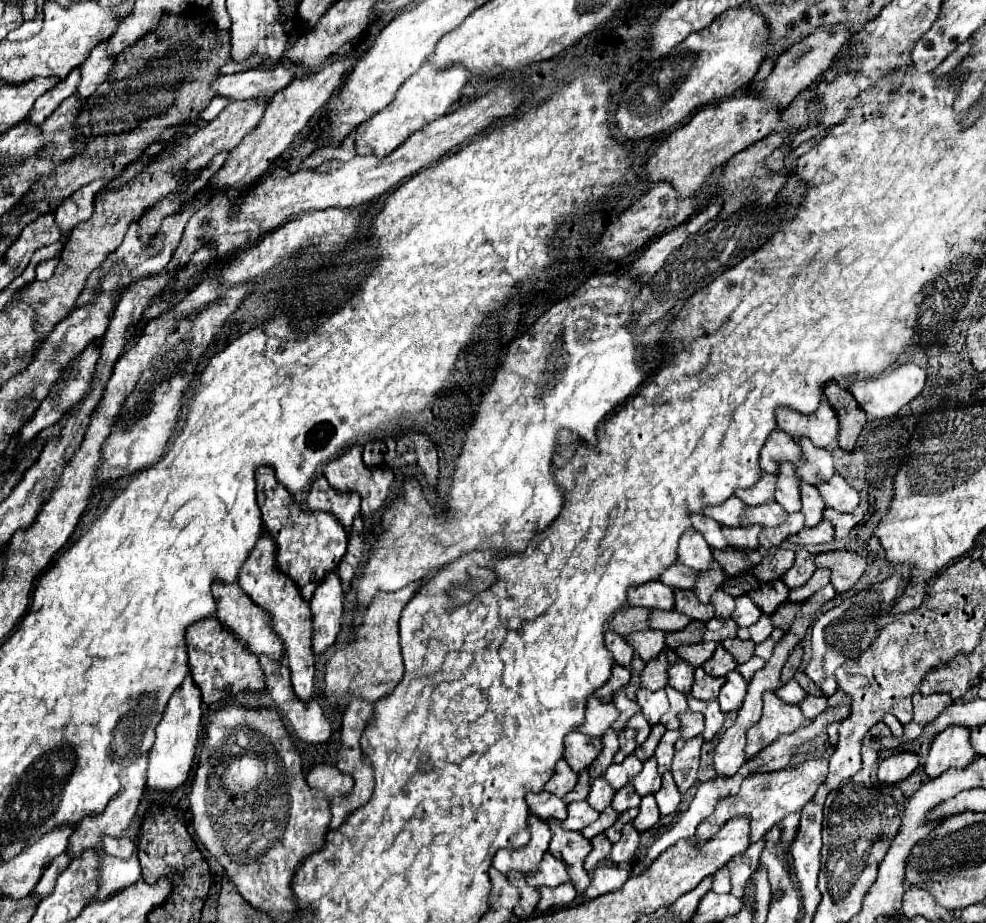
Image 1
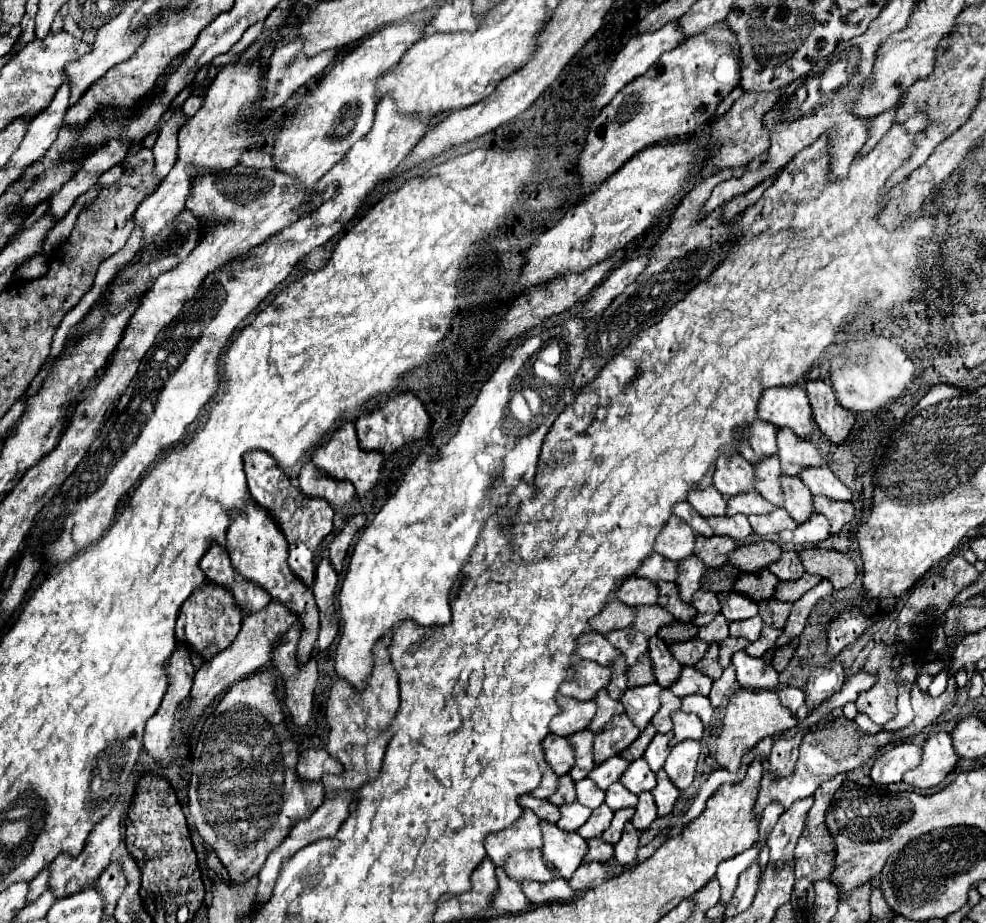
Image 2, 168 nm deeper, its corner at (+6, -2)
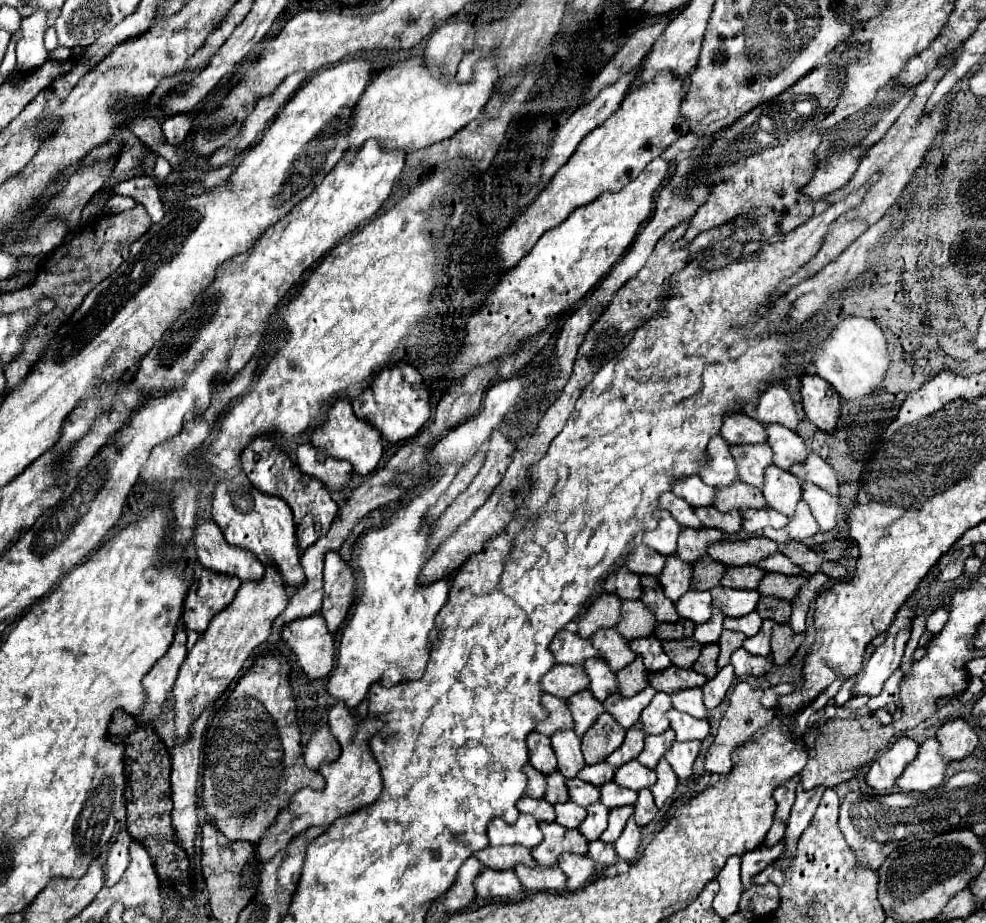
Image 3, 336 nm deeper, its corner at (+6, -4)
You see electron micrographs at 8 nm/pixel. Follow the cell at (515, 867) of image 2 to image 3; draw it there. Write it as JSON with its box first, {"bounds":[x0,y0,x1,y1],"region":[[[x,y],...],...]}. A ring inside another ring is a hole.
{"bounds":[473,845,539,871],"region":[[[511,845],[511,847],[485,847],[479,853],[473,853],[485,867],[497,869],[497,871],[505,871],[505,869],[513,869],[515,863],[523,863],[529,867],[539,869],[537,861],[531,857],[531,851],[527,847],[521,845]]]}

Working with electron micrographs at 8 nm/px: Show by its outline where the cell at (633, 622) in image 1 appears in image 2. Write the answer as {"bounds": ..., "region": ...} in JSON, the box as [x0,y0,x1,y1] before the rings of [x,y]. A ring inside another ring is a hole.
{"bounds":[589,599,635,635],"region":[[[613,599],[605,605],[605,609],[595,615],[589,625],[591,629],[607,635],[609,631],[615,631],[615,629],[625,629],[625,627],[631,627],[635,621],[635,609],[633,607],[627,607],[625,603]]]}

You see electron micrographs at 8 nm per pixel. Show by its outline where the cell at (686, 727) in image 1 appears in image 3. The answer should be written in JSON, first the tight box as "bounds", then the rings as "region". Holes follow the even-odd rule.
{"bounds":[667,709,709,741],"region":[[[677,709],[667,711],[667,719],[671,721],[671,729],[677,733],[677,741],[703,741],[709,735],[709,721],[697,719],[687,713],[679,713]]]}

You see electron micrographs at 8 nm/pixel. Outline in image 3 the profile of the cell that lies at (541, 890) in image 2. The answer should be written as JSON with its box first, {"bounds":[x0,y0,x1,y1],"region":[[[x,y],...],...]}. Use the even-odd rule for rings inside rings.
{"bounds":[515,865,565,891],"region":[[[515,865],[515,873],[525,891],[565,891],[565,873],[555,869],[531,869],[527,865]]]}

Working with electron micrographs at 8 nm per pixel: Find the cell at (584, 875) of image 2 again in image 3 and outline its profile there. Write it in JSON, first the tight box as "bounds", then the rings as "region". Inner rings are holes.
{"bounds":[559,853,595,891],"region":[[[563,853],[563,857],[559,857],[559,867],[567,875],[567,889],[569,891],[581,889],[593,875],[593,865],[595,863],[585,855],[575,857],[573,853]]]}

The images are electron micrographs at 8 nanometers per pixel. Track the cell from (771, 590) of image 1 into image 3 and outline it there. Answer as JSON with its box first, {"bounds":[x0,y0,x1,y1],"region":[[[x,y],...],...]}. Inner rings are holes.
{"bounds":[721,567,759,589],"region":[[[729,567],[721,581],[721,585],[735,589],[757,589],[757,583],[759,579],[755,579],[753,571],[747,567]]]}

